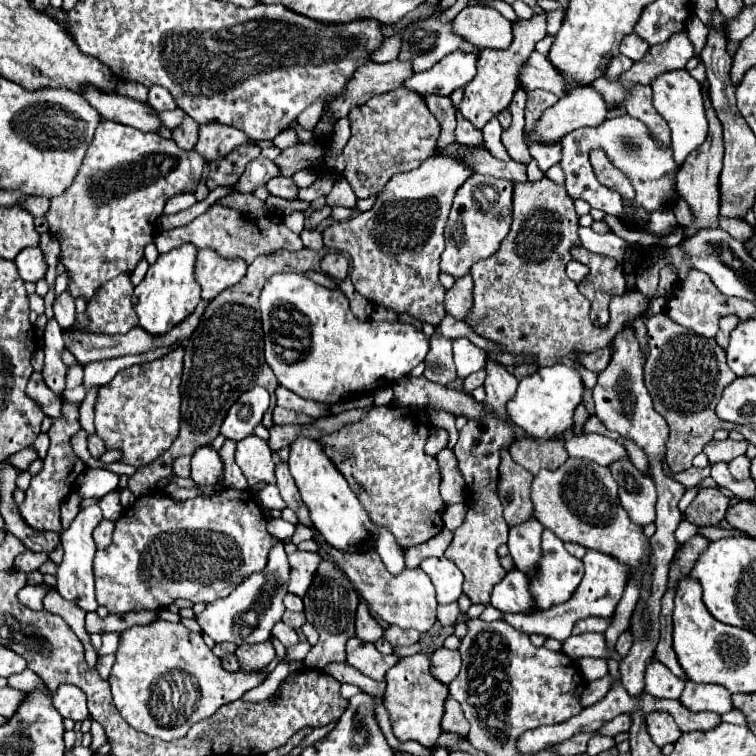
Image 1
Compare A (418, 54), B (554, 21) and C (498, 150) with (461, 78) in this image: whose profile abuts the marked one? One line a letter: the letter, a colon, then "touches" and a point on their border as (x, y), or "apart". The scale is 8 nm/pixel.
A: touches (444, 57)
B: apart
C: apart

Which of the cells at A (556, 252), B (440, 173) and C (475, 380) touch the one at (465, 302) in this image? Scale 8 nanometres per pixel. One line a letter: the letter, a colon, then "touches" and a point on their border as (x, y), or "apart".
A: touches (472, 296)
B: touches (444, 303)
C: apart

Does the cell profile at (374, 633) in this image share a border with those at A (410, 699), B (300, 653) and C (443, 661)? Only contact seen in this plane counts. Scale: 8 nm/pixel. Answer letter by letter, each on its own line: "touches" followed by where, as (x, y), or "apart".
A: apart
B: apart
C: apart

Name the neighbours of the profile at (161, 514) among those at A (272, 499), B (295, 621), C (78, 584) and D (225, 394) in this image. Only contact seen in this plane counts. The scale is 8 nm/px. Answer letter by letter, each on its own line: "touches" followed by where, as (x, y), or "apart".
A: touches (257, 501)
B: apart
C: touches (94, 579)
D: touches (146, 493)

